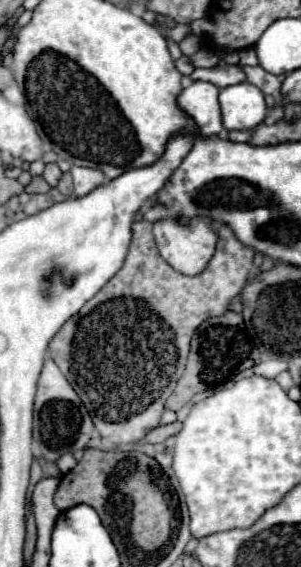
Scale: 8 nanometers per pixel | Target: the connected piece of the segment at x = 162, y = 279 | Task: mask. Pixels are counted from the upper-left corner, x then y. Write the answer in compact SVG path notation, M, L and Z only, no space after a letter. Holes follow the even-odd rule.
M145 220L135 222L133 242L123 268L107 282L107 286L103 286L103 290L95 298L91 298L83 306L77 316L65 322L65 326L49 344L49 356L55 360L55 364L61 368L61 372L85 404L87 412L93 418L95 430L115 446L133 444L141 440L149 430L159 426L163 404L171 396L179 376L183 374L193 332L203 320L227 312L229 302L249 280L255 250L243 246L227 224L217 228L217 236L217 250L207 268L197 276L185 276L173 270L165 260L161 260L153 238L153 228L147 228ZM119 298L133 298L141 302L109 302Z

